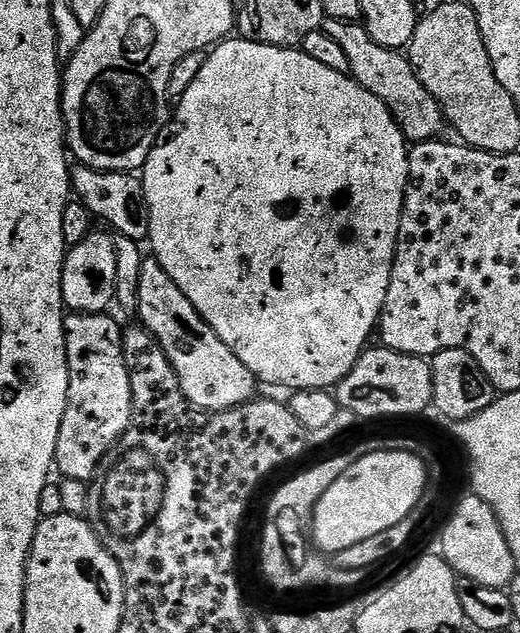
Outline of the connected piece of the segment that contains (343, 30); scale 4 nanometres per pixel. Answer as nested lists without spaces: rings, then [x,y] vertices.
[[[326,19],[323,30],[331,34],[331,38],[335,38],[335,42],[339,42],[339,47],[347,54],[347,62],[351,62],[348,75],[385,103],[387,110],[391,110],[395,122],[403,130],[406,141],[420,142],[442,135],[441,127],[444,129],[447,124],[445,114],[441,111],[437,99],[427,90],[427,86],[419,82],[408,55],[395,48],[379,46],[379,42],[371,38],[371,34],[361,22],[348,24]]]

